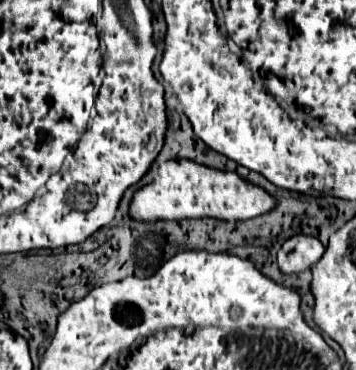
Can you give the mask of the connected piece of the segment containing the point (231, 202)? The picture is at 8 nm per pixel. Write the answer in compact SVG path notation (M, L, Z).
M169 160L159 168L159 176L145 188L135 192L131 202L131 216L135 220L185 220L185 218L221 218L247 220L265 214L273 208L273 198L245 182L233 172L213 170L191 160Z

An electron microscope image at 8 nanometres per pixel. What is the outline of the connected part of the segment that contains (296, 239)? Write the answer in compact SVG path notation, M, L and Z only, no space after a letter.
M297 234L283 242L283 246L277 252L279 268L285 274L297 274L311 268L321 256L325 248L315 236Z

